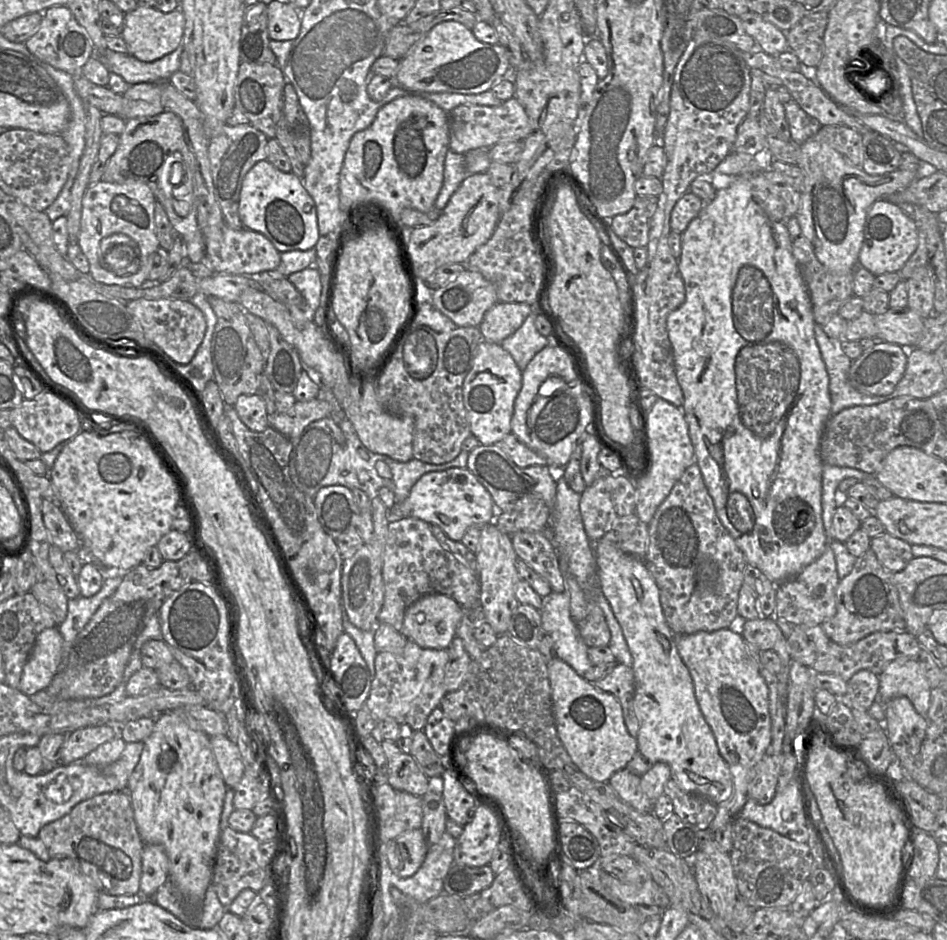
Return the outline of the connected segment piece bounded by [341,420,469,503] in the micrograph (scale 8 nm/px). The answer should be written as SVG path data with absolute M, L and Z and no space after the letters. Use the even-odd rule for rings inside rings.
M346 420L341 424L341 429L347 436L348 443L352 445L359 452L359 454L361 455L363 459L369 460L369 461L378 461L378 464L375 464L374 468L370 470L365 469L358 473L359 480L364 485L364 488L360 490L365 492L369 496L370 499L374 499L375 496L377 496L378 490L380 488L386 487L394 493L396 503L400 503L408 497L414 484L423 475L432 473L432 472L447 470L449 468L454 468L454 467L465 468L467 465L468 456L469 456L468 451L461 451L461 453L455 459L444 464L429 464L429 463L425 463L420 460L417 460L415 458L412 458L407 462L398 462L386 455L377 454L377 453L373 453L369 451L359 440L349 420Z

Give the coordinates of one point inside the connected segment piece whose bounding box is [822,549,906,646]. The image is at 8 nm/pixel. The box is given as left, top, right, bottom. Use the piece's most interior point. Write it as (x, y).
(867, 601)

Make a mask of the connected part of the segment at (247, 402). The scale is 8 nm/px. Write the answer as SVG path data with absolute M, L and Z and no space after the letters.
M257 393L240 395L233 405L240 420L252 431L263 432L269 427L269 414L264 396Z

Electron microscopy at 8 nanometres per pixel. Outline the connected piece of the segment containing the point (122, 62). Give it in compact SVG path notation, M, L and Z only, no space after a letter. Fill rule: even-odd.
M120 35L105 39L104 53L95 51L93 57L102 62L110 73L121 76L129 85L168 81L179 70L182 44L156 61L143 62L128 53L126 42Z

